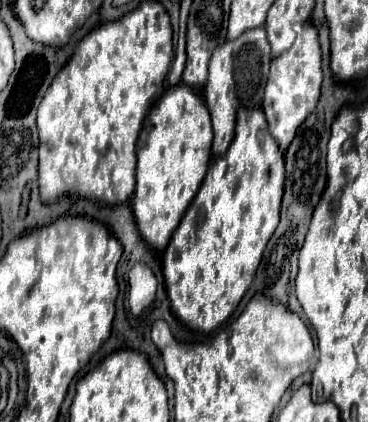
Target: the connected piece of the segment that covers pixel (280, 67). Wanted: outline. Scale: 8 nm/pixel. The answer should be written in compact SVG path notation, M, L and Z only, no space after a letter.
M305 24L299 30L299 36L295 44L283 52L277 60L271 62L271 72L269 72L269 82L265 88L263 96L263 114L269 124L269 132L279 144L279 148L287 150L291 140L295 138L295 132L307 120L307 116L315 110L315 104L319 100L319 90L321 90L321 48L317 40L317 30L313 24Z

